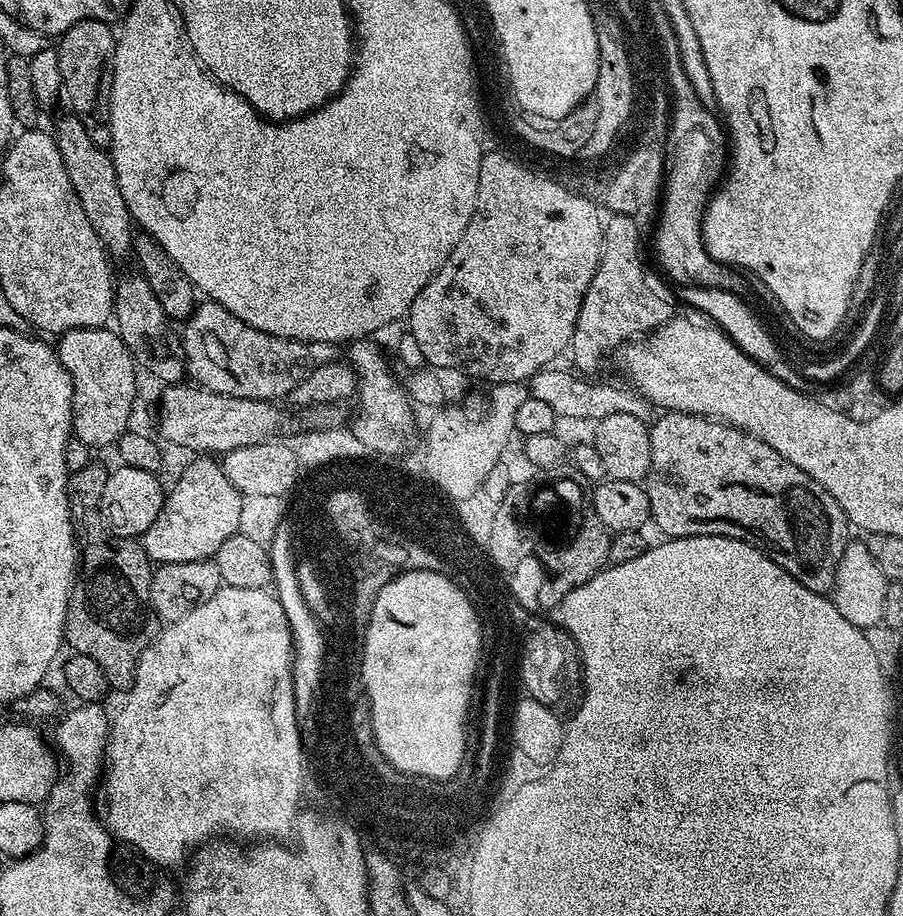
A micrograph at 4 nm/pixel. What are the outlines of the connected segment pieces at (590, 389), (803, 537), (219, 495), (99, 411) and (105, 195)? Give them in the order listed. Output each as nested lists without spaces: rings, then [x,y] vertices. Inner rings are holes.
[[[550,366],[529,380],[530,394],[540,402],[546,402],[556,416],[575,416],[589,422],[598,422],[610,414],[634,414],[634,418],[647,421],[650,405],[647,398],[641,396],[635,388],[623,386],[619,388],[616,384],[604,384],[602,382],[590,382],[588,378],[573,371],[558,370],[556,366]]]
[[[665,411],[656,421],[654,420],[650,424],[650,470],[646,481],[646,491],[652,511],[651,523],[653,525],[656,523],[665,532],[663,534],[665,537],[729,536],[735,540],[747,540],[766,552],[768,559],[778,562],[778,566],[782,566],[782,570],[786,570],[786,574],[798,578],[798,582],[802,582],[802,586],[806,586],[806,590],[831,593],[838,570],[838,562],[842,558],[842,550],[846,550],[846,546],[850,542],[848,515],[842,510],[842,506],[838,506],[838,502],[834,502],[831,494],[822,490],[822,486],[818,486],[818,482],[814,482],[814,478],[810,478],[802,470],[798,470],[798,466],[794,466],[794,462],[782,458],[782,454],[778,454],[778,450],[766,446],[766,442],[754,438],[740,428],[733,428],[730,424],[706,416],[695,416],[689,412]]]
[[[208,454],[192,458],[172,488],[170,484],[158,518],[154,518],[150,530],[143,534],[142,543],[148,559],[161,565],[215,557],[218,546],[239,533],[244,499],[234,482],[226,478],[219,459]]]
[[[111,327],[79,328],[63,333],[60,344],[55,345],[56,354],[62,366],[70,374],[72,383],[72,431],[71,435],[85,443],[91,450],[111,449],[116,441],[129,431],[132,420],[132,407],[136,404],[136,372],[138,365],[132,359],[132,352],[126,345],[119,331]]]
[[[67,115],[57,122],[54,135],[58,150],[62,154],[62,162],[66,166],[66,174],[70,174],[70,186],[74,186],[82,202],[82,210],[86,210],[86,218],[90,218],[105,249],[113,257],[127,257],[132,251],[134,221],[126,206],[126,198],[122,198],[122,189],[118,187],[118,174],[114,170],[114,162],[105,149],[94,146],[79,116]]]

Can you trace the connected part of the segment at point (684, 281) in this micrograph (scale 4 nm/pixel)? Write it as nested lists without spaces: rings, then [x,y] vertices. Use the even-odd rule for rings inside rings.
[[[698,94],[678,96],[678,102],[670,102],[670,108],[666,175],[658,213],[660,229],[656,232],[659,267],[669,281],[677,280],[680,286],[743,293],[745,277],[729,265],[717,262],[704,245],[704,212],[725,175],[730,160],[729,141],[720,140],[721,125],[712,121],[713,113],[702,106],[702,98],[698,98]]]

